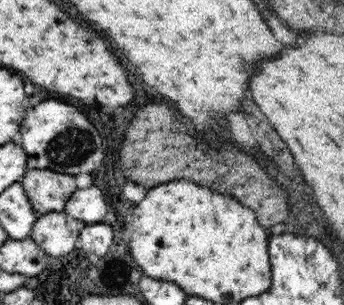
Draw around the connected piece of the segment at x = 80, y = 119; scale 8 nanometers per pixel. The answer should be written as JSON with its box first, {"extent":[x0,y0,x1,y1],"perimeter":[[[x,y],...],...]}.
{"extent":[20,101,104,176],"perimeter":[[[42,101],[40,105],[28,109],[20,133],[22,133],[22,147],[28,154],[29,169],[48,169],[76,176],[79,173],[91,174],[96,171],[104,159],[100,133],[86,119],[86,115],[68,103]]]}

